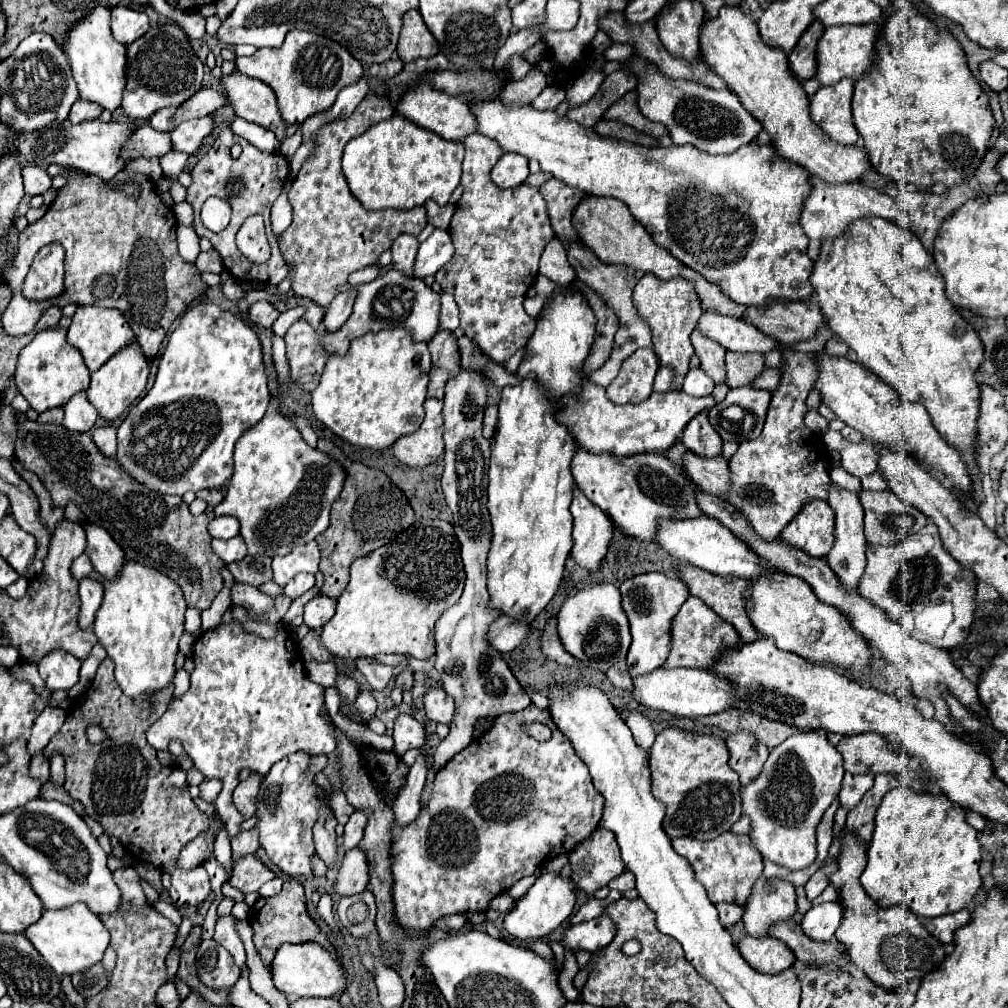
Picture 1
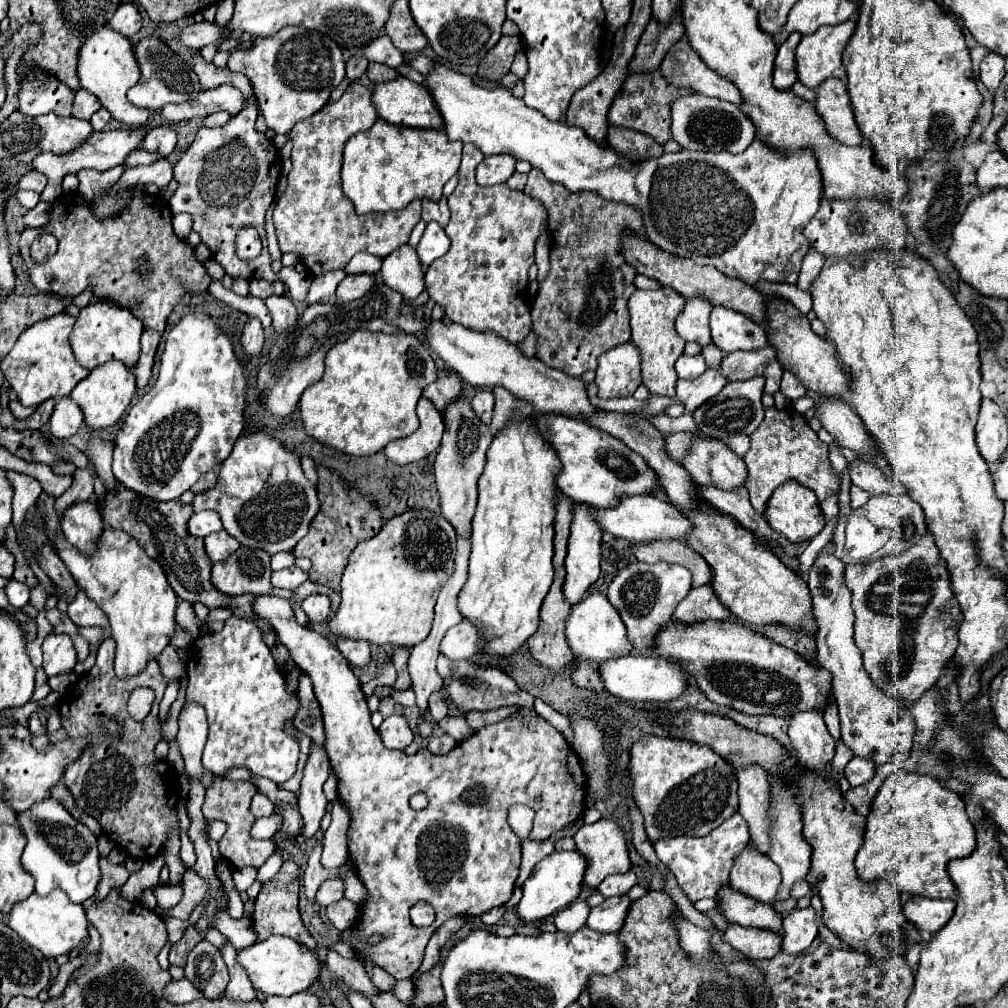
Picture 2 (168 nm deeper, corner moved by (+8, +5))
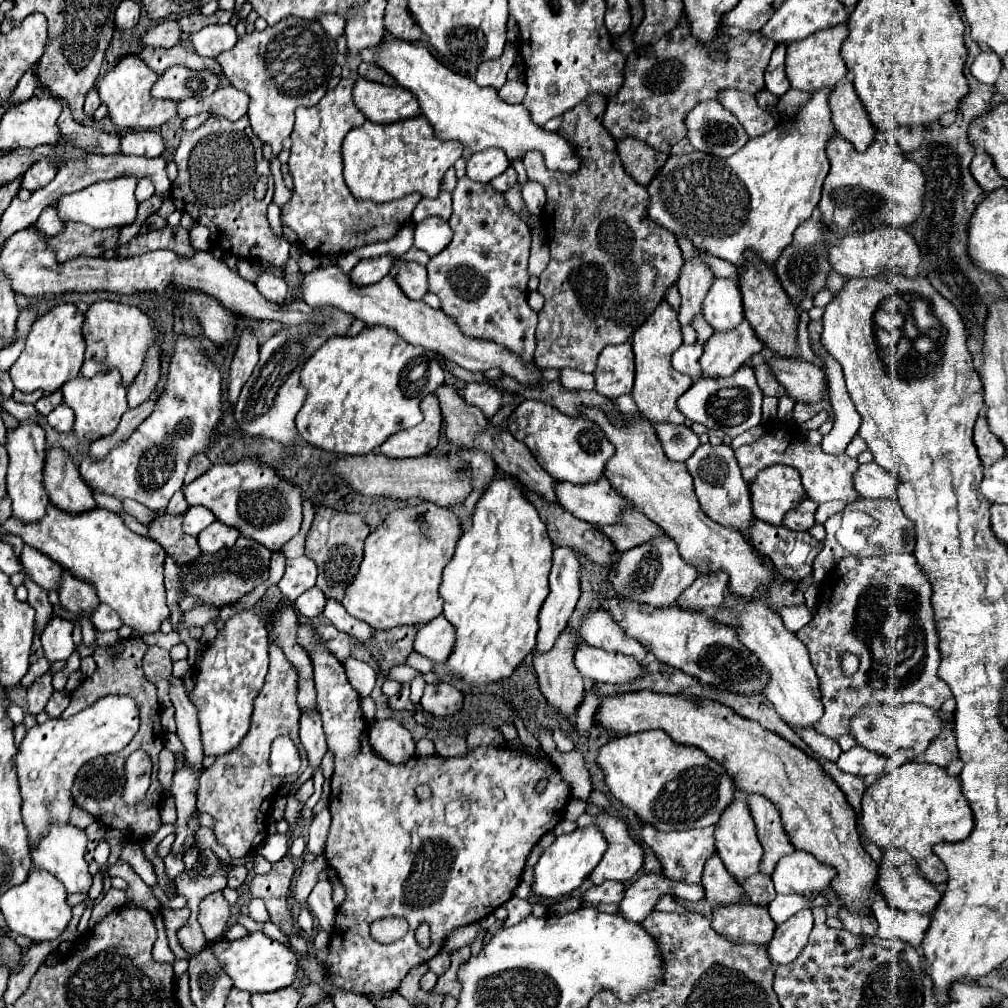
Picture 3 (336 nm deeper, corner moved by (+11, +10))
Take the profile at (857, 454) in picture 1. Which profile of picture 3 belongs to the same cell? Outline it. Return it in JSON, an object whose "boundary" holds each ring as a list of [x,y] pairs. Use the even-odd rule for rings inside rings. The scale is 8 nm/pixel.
{"boundary":[[[876,461],[858,467],[854,477],[854,487],[860,497],[870,497],[870,499],[896,497],[896,477]]]}

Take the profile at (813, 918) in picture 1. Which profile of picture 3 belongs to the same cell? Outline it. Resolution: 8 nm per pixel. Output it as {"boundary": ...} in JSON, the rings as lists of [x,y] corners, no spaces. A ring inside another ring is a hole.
{"boundary":[[[802,909],[792,919],[776,927],[772,941],[768,943],[768,955],[774,963],[790,963],[806,947],[808,935],[812,931],[812,911]]]}

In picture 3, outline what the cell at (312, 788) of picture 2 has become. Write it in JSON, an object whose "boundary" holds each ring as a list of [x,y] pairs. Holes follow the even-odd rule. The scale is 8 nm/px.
{"boundary":[[[318,711],[302,713],[302,717],[300,717],[300,743],[306,749],[308,765],[316,771],[320,767],[320,763],[322,763],[322,757],[328,751]]]}

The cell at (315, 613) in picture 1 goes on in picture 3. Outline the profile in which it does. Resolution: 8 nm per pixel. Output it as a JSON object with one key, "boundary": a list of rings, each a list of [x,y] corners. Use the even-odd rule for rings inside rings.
{"boundary":[[[312,587],[312,589],[304,591],[304,593],[296,599],[294,607],[298,609],[298,613],[300,613],[300,615],[304,615],[304,617],[312,619],[312,617],[318,617],[318,615],[322,613],[324,603],[326,603],[324,593],[322,593],[318,587]]]}

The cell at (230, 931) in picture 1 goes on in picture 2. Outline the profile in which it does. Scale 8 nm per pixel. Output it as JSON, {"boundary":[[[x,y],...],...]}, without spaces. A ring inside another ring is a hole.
{"boundary":[[[225,944],[221,954],[223,954],[223,960],[225,960],[225,964],[229,968],[229,974],[231,974],[229,986],[225,990],[225,998],[235,1000],[235,1002],[251,1002],[251,1000],[255,1000],[255,990],[253,990],[245,970],[243,970],[243,966],[239,966],[235,962],[237,950],[233,948],[233,944]]]}

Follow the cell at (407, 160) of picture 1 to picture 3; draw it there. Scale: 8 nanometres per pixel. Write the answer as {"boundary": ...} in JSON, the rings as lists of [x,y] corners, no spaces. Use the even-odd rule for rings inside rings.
{"boundary":[[[424,115],[390,125],[366,121],[364,125],[350,129],[342,141],[344,179],[354,199],[360,201],[388,203],[414,191],[422,197],[436,197],[444,173],[462,157],[462,147],[464,145],[458,141],[440,141]]]}

